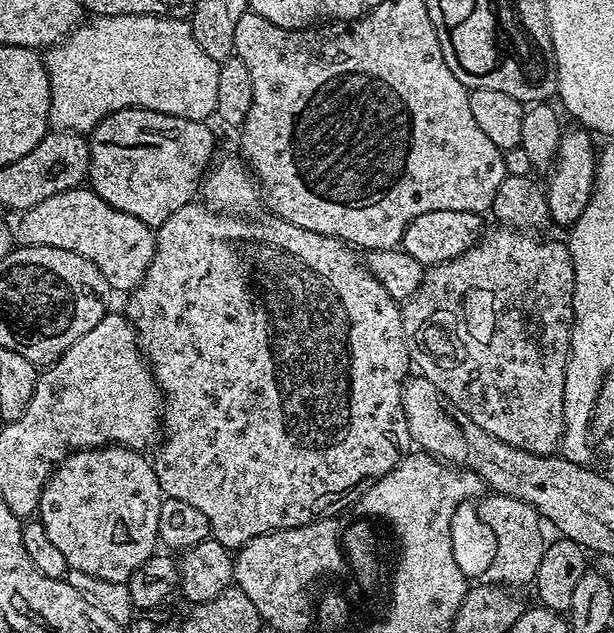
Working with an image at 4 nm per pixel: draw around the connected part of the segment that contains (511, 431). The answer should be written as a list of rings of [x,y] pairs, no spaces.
[[[499,225],[496,228],[496,231],[488,230],[482,238],[472,243],[468,251],[463,251],[457,257],[439,263],[435,267],[426,268],[418,289],[402,304],[403,328],[407,345],[411,349],[411,362],[417,371],[419,367],[418,374],[422,378],[433,381],[433,385],[437,385],[441,394],[453,405],[457,405],[457,409],[466,413],[473,422],[481,425],[485,433],[493,433],[493,437],[497,437],[501,442],[526,451],[535,451],[539,455],[553,455],[558,452],[565,421],[565,369],[571,356],[571,330],[575,324],[573,261],[566,242],[559,240],[558,243],[555,239],[542,239],[542,234],[520,231],[506,225]]]

